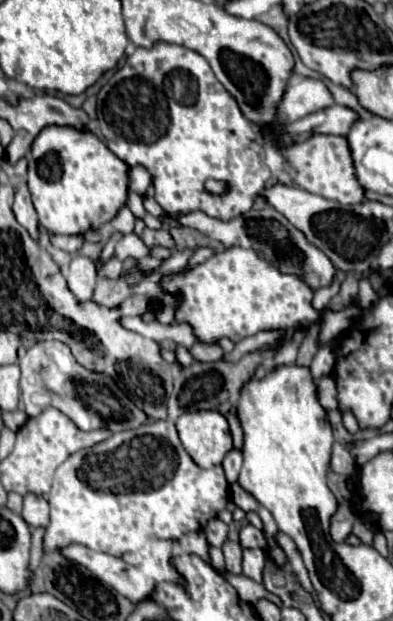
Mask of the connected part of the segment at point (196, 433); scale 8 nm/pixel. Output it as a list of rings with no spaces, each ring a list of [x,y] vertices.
[[[214,410],[182,414],[176,420],[176,430],[184,450],[200,468],[222,464],[224,454],[232,450],[228,420]]]

